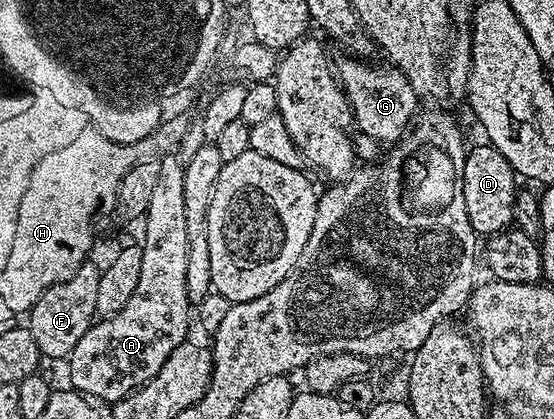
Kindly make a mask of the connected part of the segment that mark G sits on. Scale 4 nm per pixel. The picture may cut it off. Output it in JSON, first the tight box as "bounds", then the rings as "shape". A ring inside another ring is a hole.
{"bounds":[334,55,418,147],"shape":[[[344,55],[340,62],[335,62],[334,72],[352,108],[355,128],[360,128],[370,140],[381,141],[384,147],[388,147],[399,141],[415,122],[418,116],[418,98],[401,69],[371,69],[368,64],[367,60]]]}

